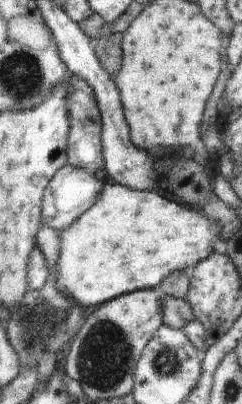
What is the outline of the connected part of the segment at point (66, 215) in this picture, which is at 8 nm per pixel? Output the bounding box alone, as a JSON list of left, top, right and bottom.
[41,164,104,234]

